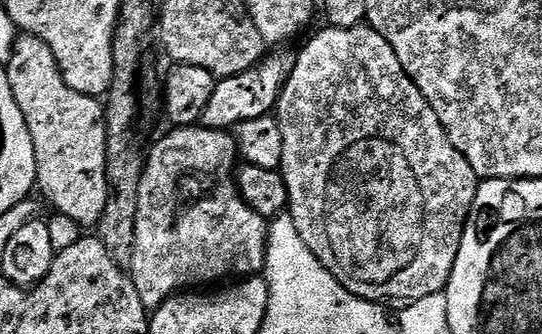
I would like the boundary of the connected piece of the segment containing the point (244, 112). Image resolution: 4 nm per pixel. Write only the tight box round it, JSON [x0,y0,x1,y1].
[200,50,297,130]

